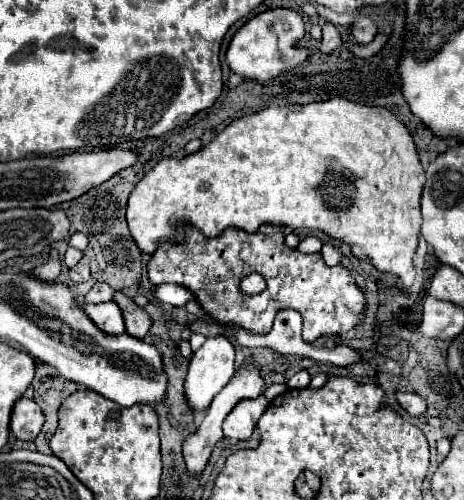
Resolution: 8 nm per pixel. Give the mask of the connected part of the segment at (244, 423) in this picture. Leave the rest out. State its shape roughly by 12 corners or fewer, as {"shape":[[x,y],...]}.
{"shape":[[264,394],[240,400],[226,416],[226,438],[246,440],[266,412]]}

